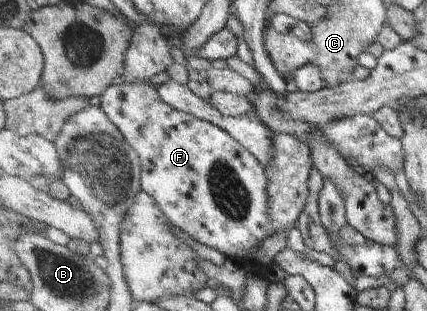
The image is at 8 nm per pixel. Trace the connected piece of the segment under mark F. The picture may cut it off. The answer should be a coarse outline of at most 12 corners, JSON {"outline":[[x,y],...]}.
{"outline":[[148,81],[100,101],[142,190],[194,240],[250,261],[276,233],[268,175]]}

